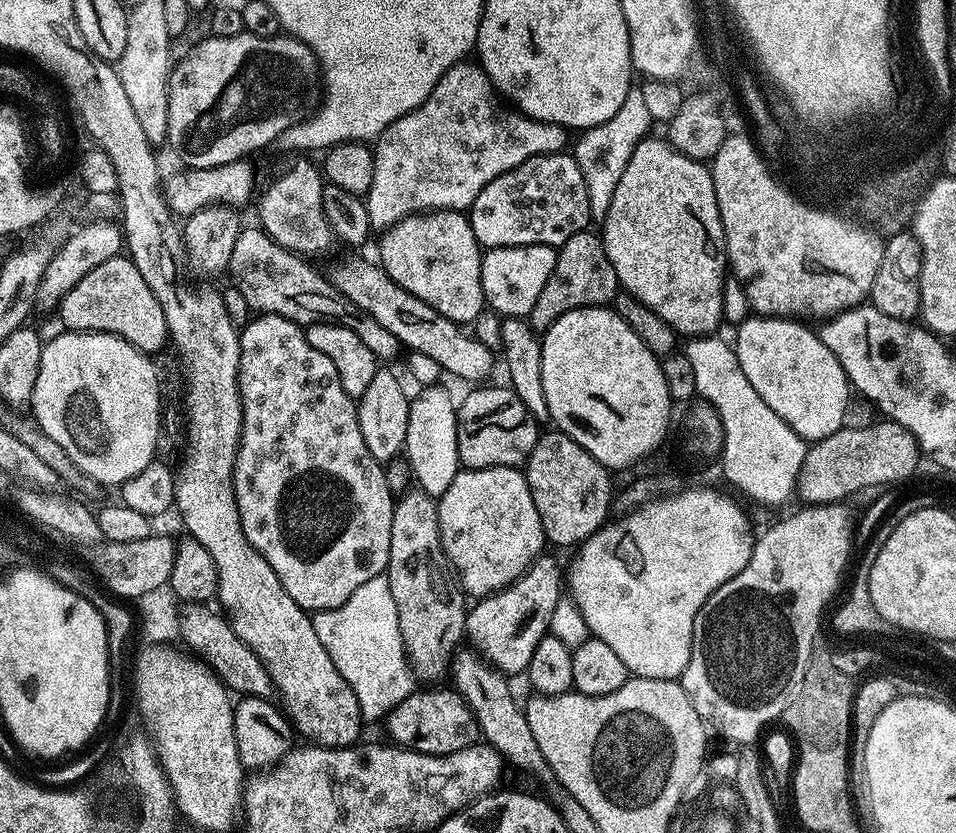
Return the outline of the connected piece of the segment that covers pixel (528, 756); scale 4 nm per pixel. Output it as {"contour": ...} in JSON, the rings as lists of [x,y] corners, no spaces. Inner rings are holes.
{"contour":[[[456,650],[450,656],[450,676],[452,672],[452,680],[455,691],[459,693],[461,699],[467,704],[469,711],[472,712],[472,718],[476,722],[479,735],[482,737],[483,743],[489,744],[491,748],[495,748],[505,761],[508,760],[516,768],[521,768],[524,772],[530,772],[534,776],[538,776],[544,783],[550,786],[556,784],[556,775],[550,770],[550,766],[546,762],[546,758],[542,758],[542,750],[538,750],[538,742],[534,742],[534,734],[530,734],[530,722],[526,722],[523,707],[512,697],[512,688],[507,684],[505,673],[497,672],[479,652],[475,650]]]}

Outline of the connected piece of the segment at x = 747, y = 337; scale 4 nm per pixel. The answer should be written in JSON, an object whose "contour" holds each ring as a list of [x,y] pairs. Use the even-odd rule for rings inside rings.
{"contour":[[[749,315],[735,329],[734,347],[738,366],[742,366],[742,374],[750,378],[750,386],[758,390],[762,402],[766,402],[766,406],[770,406],[770,410],[774,410],[774,414],[778,414],[778,418],[782,418],[782,422],[786,422],[786,426],[790,426],[790,430],[797,432],[804,441],[815,442],[845,427],[850,385],[838,358],[830,354],[830,350],[813,329],[811,332],[800,322],[799,319],[783,316]]]}

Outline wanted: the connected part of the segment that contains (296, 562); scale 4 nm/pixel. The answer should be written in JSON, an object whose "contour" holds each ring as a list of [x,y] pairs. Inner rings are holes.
{"contour":[[[267,314],[257,315],[249,319],[248,323],[239,329],[240,333],[240,369],[238,382],[240,383],[240,401],[242,402],[242,434],[234,466],[234,490],[238,514],[242,518],[242,530],[246,538],[270,562],[270,570],[278,574],[278,582],[298,606],[315,614],[325,612],[331,608],[342,606],[358,586],[370,582],[370,578],[381,575],[387,569],[390,558],[390,526],[394,522],[394,488],[388,484],[386,468],[379,460],[375,460],[366,450],[366,441],[362,438],[362,426],[358,426],[356,413],[357,401],[346,390],[342,390],[342,381],[338,378],[338,370],[334,370],[334,362],[326,358],[319,350],[314,350],[310,342],[306,342],[304,328],[292,320],[281,316]]]}

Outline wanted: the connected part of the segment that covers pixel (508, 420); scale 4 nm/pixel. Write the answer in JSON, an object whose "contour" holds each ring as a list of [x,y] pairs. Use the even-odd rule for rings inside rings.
{"contour":[[[476,386],[467,393],[470,398],[470,402],[465,402],[464,399],[459,401],[458,407],[462,409],[462,414],[456,414],[457,422],[464,422],[466,418],[466,424],[462,424],[462,442],[458,444],[458,454],[460,455],[460,463],[464,468],[520,468],[527,465],[530,454],[534,450],[536,441],[540,439],[542,432],[538,427],[538,421],[530,414],[530,410],[526,410],[526,406],[518,406],[518,397],[513,394],[511,387],[508,386]],[[494,398],[510,398],[508,406],[506,406],[506,416],[500,418],[498,414],[498,420],[496,420],[496,412],[494,414],[488,414],[486,420],[478,422],[474,416],[476,416],[476,406],[492,406]]]}

